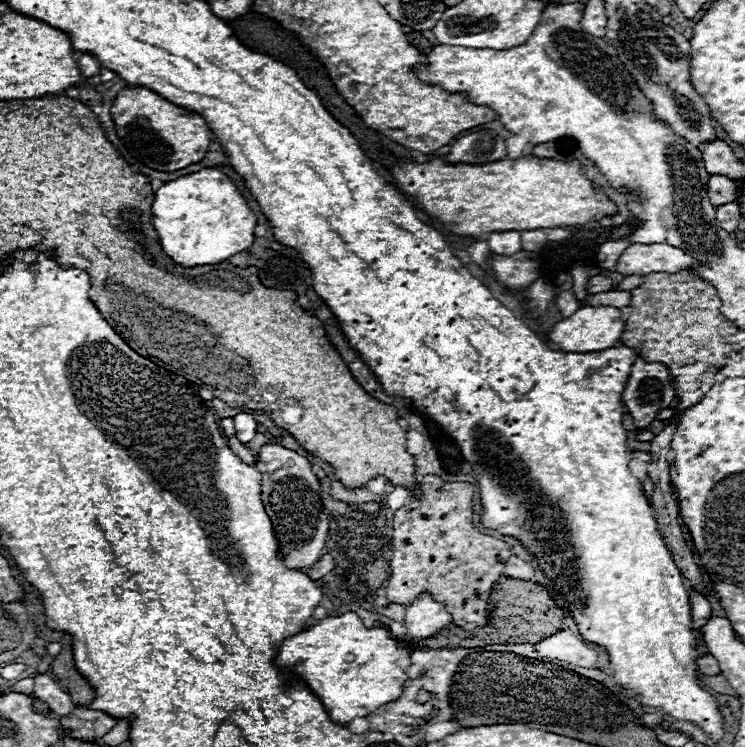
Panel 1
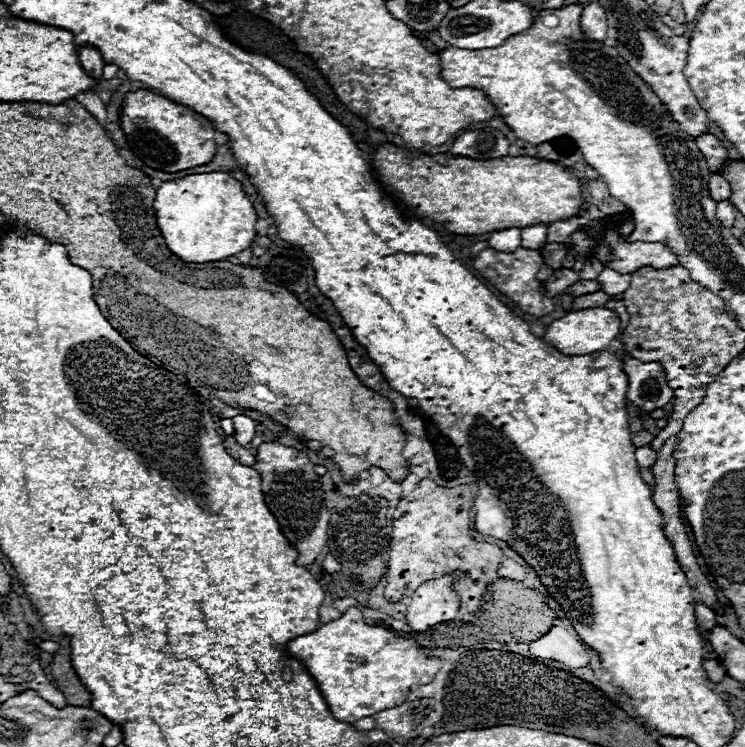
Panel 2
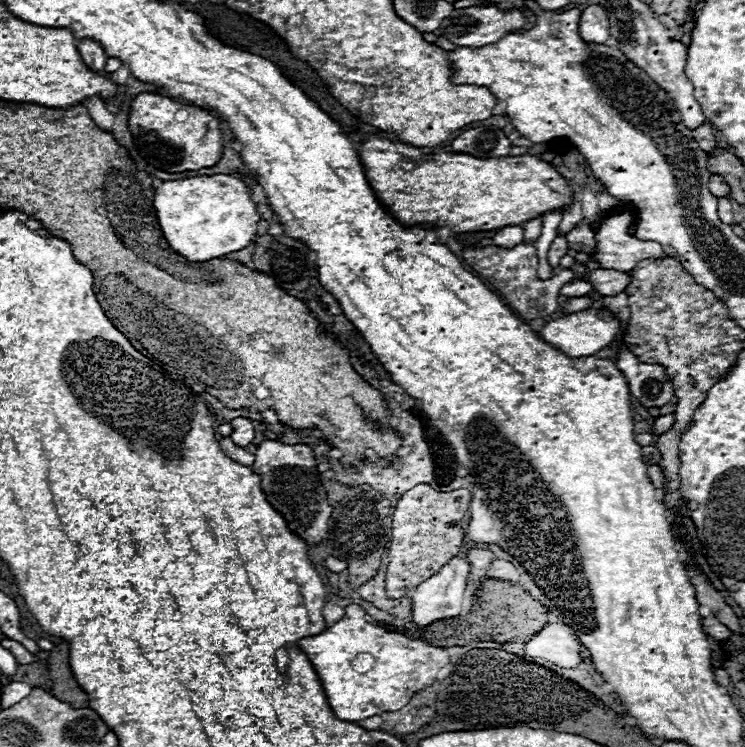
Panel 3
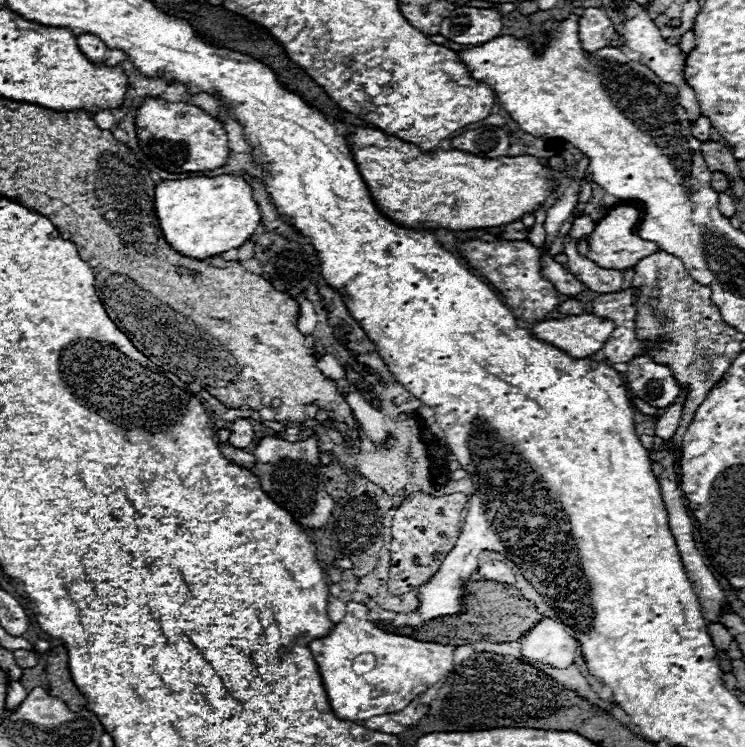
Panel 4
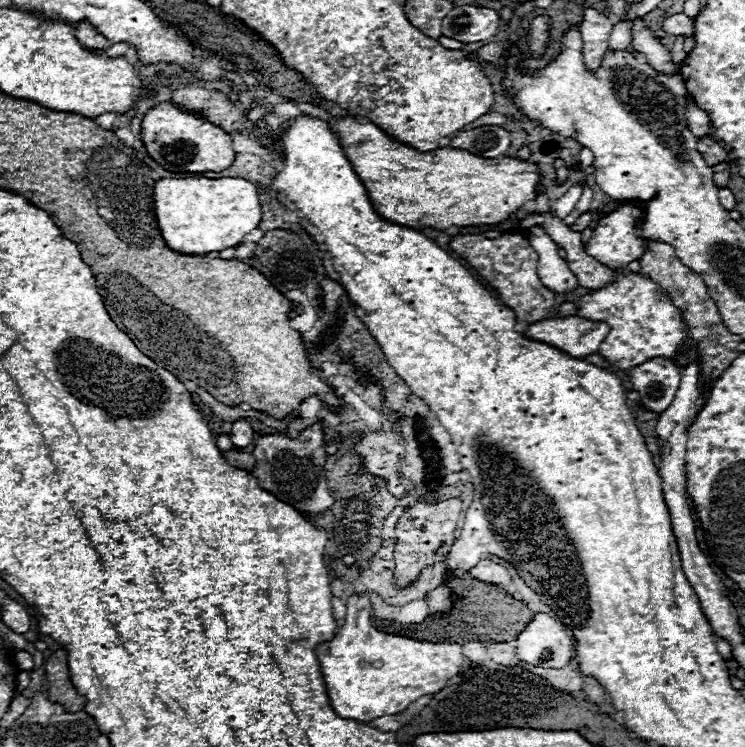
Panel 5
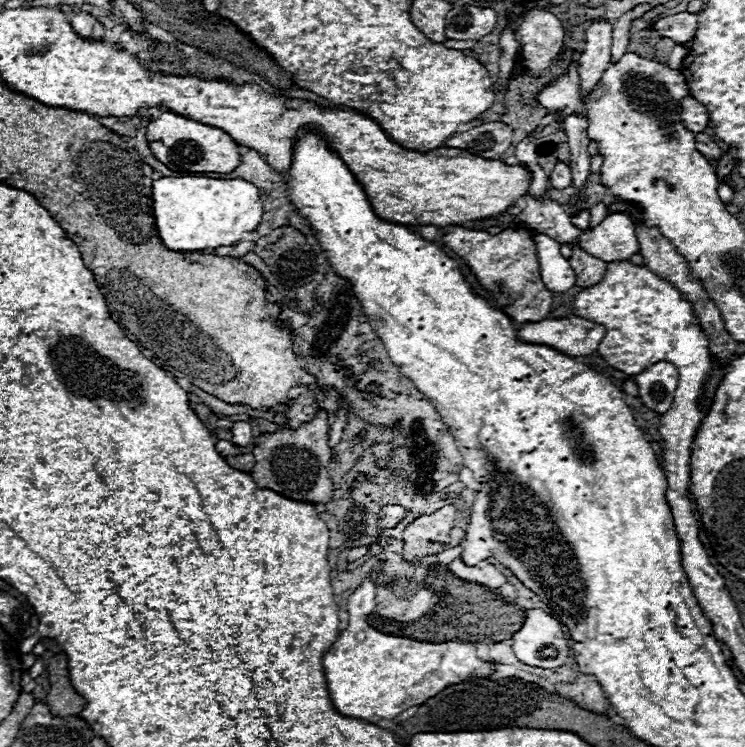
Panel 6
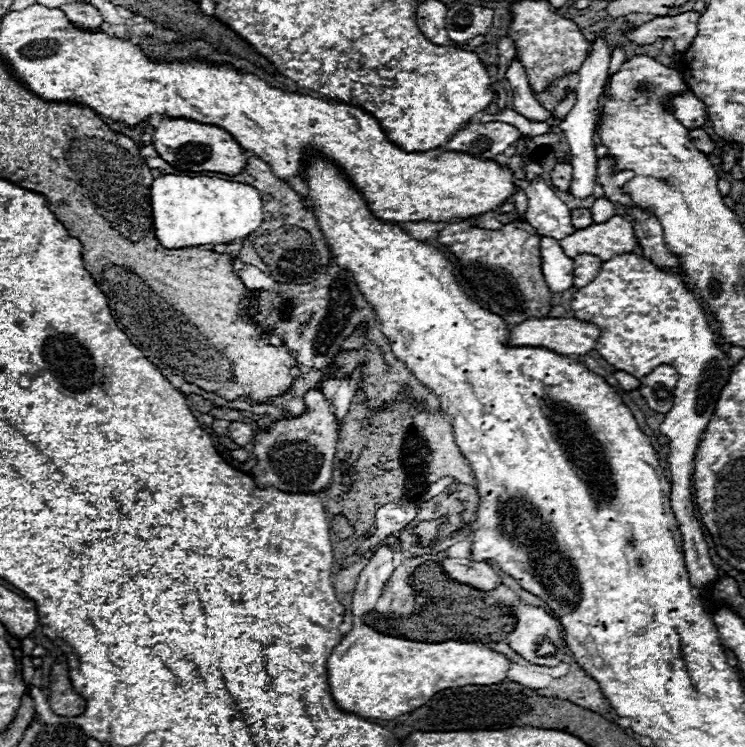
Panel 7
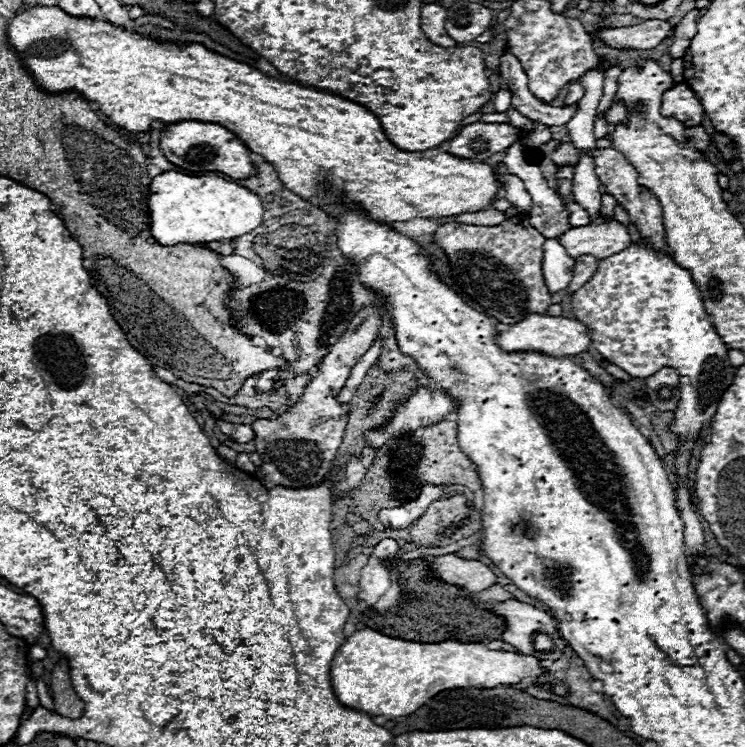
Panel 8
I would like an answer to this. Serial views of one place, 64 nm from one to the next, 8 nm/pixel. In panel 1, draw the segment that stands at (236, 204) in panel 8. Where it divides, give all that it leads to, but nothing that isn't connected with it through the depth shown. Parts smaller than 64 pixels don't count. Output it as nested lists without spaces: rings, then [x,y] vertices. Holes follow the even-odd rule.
[[[214,168],[166,182],[156,190],[152,214],[152,224],[160,234],[162,250],[186,268],[220,264],[230,256],[248,250],[254,242],[254,212],[234,182]]]

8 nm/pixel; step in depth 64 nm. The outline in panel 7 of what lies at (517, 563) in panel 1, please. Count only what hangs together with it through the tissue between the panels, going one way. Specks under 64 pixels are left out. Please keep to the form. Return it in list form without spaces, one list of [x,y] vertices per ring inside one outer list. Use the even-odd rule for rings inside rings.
[[[444,558],[442,562],[444,574],[456,582],[464,582],[468,586],[476,586],[476,590],[492,590],[502,584],[500,576],[486,562],[472,562],[466,558]]]

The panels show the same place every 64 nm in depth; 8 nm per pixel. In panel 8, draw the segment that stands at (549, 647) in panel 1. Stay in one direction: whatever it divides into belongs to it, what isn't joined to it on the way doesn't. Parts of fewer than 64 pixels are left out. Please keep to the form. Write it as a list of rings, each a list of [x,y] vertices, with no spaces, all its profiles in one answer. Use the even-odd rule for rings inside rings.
[[[506,600],[506,602],[496,602],[488,606],[488,610],[500,614],[506,622],[506,630],[502,634],[502,640],[512,644],[520,654],[530,654],[536,656],[538,660],[558,660],[562,656],[564,648],[564,638],[558,630],[558,622],[544,610],[538,610],[530,604],[518,602],[518,600]],[[536,632],[544,632],[552,638],[554,648],[546,652],[538,652],[532,646],[532,636]]]

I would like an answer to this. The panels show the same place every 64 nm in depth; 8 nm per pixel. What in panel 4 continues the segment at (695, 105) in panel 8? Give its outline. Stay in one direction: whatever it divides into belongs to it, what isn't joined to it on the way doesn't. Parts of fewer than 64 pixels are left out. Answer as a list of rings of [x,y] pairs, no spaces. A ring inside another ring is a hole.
[[[700,116],[700,118],[694,120],[692,126],[690,126],[692,134],[696,134],[696,138],[700,138],[702,142],[710,140],[710,130],[708,130],[708,128],[712,128],[712,124],[710,124],[710,120],[708,120],[706,116]]]

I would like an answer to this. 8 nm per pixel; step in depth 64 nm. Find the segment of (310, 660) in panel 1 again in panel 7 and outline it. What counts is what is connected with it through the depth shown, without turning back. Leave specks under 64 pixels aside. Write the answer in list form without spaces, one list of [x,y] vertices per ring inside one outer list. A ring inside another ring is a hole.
[[[390,544],[378,546],[366,568],[360,572],[356,590],[352,594],[354,628],[332,650],[326,662],[334,702],[342,710],[364,718],[394,720],[424,706],[424,702],[428,702],[440,690],[468,684],[498,684],[508,680],[506,672],[512,662],[504,654],[498,654],[486,646],[456,640],[438,644],[412,642],[404,638],[384,636],[362,624],[362,614],[374,608],[376,600],[382,594],[386,578],[390,578],[394,570],[392,558],[394,548]]]

